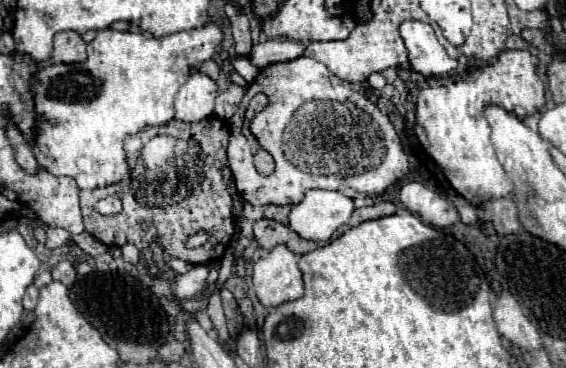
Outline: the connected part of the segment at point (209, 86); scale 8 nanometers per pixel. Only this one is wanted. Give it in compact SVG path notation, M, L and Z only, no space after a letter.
M195 72L175 96L175 118L181 122L199 122L211 116L215 96L217 84L209 76Z

